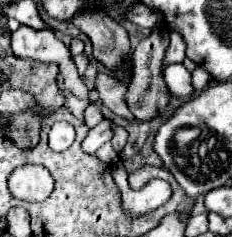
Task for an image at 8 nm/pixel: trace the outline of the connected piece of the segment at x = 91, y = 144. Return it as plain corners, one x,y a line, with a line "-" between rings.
105,117
99,125
95,125
95,127
89,131
89,135
87,135
85,141
83,141
85,151
95,153
103,143
111,141
111,137
113,137
113,127
111,127
111,123
113,123
113,119
111,119
111,117

